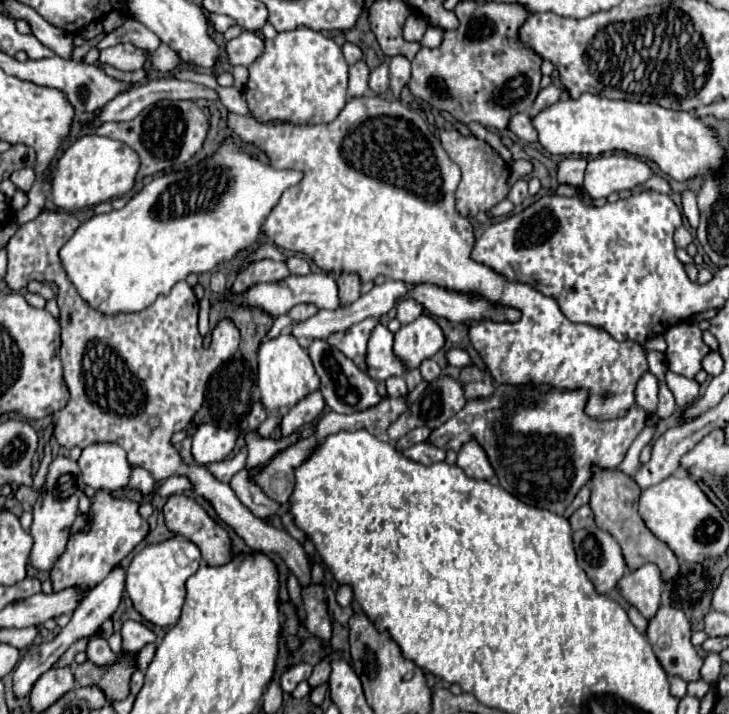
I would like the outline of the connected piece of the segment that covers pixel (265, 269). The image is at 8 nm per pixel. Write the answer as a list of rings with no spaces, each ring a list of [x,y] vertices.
[[[257,260],[253,262],[249,268],[245,268],[235,284],[231,286],[231,290],[235,292],[241,292],[245,288],[249,288],[251,284],[257,284],[257,282],[277,282],[277,280],[283,280],[287,278],[291,272],[287,268],[285,262],[275,262],[275,260]]]

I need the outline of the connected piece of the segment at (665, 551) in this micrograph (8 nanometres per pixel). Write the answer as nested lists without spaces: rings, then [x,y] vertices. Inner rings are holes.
[[[591,466],[591,480],[589,480],[589,488],[591,488],[591,500],[589,506],[595,514],[595,524],[599,528],[603,528],[605,532],[611,532],[611,536],[615,536],[615,540],[619,542],[621,550],[623,550],[623,558],[627,562],[629,568],[639,568],[645,562],[653,562],[659,566],[661,574],[665,580],[671,580],[677,576],[679,572],[679,562],[677,556],[671,552],[671,548],[661,542],[641,520],[641,516],[637,514],[637,502],[641,496],[641,488],[637,486],[637,482],[623,474],[621,470],[605,470],[599,466]]]

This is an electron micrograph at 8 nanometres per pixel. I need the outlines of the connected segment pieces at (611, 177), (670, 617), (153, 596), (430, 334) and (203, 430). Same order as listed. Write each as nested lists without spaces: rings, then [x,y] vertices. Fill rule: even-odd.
[[[599,156],[587,162],[583,190],[591,198],[599,200],[607,198],[611,192],[619,192],[625,188],[633,190],[637,186],[643,186],[647,178],[651,178],[649,166],[635,156]]]
[[[661,606],[657,610],[657,614],[649,620],[649,626],[647,626],[647,638],[653,646],[653,652],[655,656],[659,658],[661,666],[665,668],[667,674],[671,676],[679,676],[683,678],[685,682],[691,682],[691,680],[697,680],[699,678],[699,668],[703,664],[701,656],[697,654],[695,646],[689,642],[691,638],[691,628],[689,628],[689,620],[685,618],[685,614],[673,606]]]
[[[169,538],[143,548],[127,568],[125,590],[133,600],[133,608],[155,626],[175,626],[185,600],[185,580],[197,572],[201,564],[199,548],[187,538]]]
[[[419,316],[415,322],[401,326],[395,332],[393,352],[405,370],[417,368],[445,344],[439,324],[429,316]]]
[[[201,424],[193,434],[193,458],[199,464],[213,464],[225,460],[237,442],[237,430],[223,430],[211,424]]]

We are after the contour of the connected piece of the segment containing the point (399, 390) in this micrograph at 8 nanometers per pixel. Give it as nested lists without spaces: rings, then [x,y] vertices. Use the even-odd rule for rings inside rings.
[[[391,376],[391,378],[387,378],[385,386],[387,386],[387,396],[389,398],[399,398],[399,396],[407,394],[407,384],[405,384],[403,376]]]

